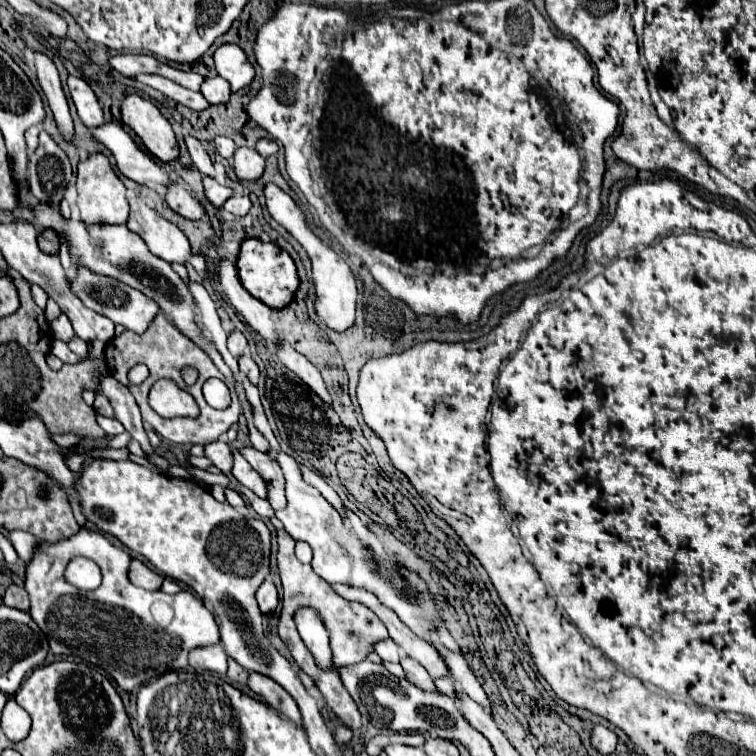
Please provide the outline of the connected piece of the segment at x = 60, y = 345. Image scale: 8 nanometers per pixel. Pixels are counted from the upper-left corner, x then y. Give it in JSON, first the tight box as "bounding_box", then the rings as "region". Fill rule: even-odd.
{"bounding_box":[51,340,77,364],"region":[[[53,340],[51,342],[51,354],[55,354],[65,364],[75,364],[77,362],[77,356],[69,350],[69,346],[63,340]]]}

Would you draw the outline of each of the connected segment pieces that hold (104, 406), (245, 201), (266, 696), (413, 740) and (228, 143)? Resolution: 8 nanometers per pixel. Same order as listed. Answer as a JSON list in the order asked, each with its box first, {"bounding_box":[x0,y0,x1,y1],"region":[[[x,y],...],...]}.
[{"bounding_box":[93,394,113,418],"region":[[[97,394],[93,408],[95,408],[99,414],[103,414],[103,416],[107,416],[107,418],[113,418],[113,408],[111,408],[109,400],[107,400],[103,394]]]},{"bounding_box":[223,196,251,216],"region":[[[231,196],[231,198],[223,204],[223,208],[225,208],[227,212],[231,212],[231,214],[245,216],[245,214],[249,212],[249,208],[251,208],[251,200],[249,200],[249,196]]]},{"bounding_box":[247,672,301,722],"region":[[[249,672],[247,686],[249,686],[261,700],[269,702],[273,708],[281,710],[281,712],[287,714],[291,720],[301,722],[301,712],[299,712],[295,700],[293,700],[277,682],[273,682],[271,678],[267,678],[265,674]]]},{"bounding_box":[389,734,425,746],"region":[[[395,734],[395,736],[389,736],[391,744],[411,744],[411,746],[423,746],[425,742],[425,736],[423,734]]]},{"bounding_box":[213,136,237,160],"region":[[[217,136],[217,138],[213,140],[213,144],[215,144],[217,152],[219,152],[225,160],[231,160],[233,154],[235,154],[235,150],[237,150],[235,142],[233,142],[231,138],[227,138],[227,136]]]}]

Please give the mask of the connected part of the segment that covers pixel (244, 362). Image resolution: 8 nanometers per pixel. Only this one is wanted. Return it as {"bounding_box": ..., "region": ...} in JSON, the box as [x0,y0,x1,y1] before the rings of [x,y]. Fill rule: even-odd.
{"bounding_box":[239,354,259,384],"region":[[[243,354],[243,356],[239,358],[239,370],[241,370],[241,372],[245,372],[253,384],[257,384],[257,378],[259,378],[259,368],[257,368],[255,360],[253,360],[249,354]]]}

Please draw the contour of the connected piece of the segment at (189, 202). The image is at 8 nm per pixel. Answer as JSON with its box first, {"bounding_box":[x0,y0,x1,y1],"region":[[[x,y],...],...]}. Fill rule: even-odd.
{"bounding_box":[165,184,205,220],"region":[[[181,184],[167,186],[165,202],[177,214],[181,214],[181,216],[185,216],[189,220],[201,220],[205,216],[205,208],[201,206],[201,202],[189,190],[185,190]]]}

